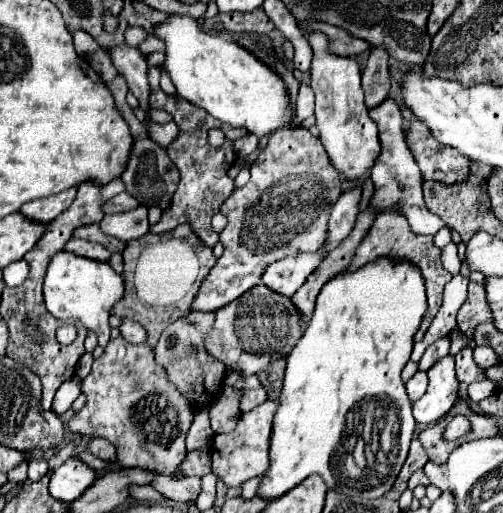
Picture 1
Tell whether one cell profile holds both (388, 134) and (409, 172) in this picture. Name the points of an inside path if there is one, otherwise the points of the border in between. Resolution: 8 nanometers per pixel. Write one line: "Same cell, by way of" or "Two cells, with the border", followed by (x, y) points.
Same cell, by way of (399, 151)

